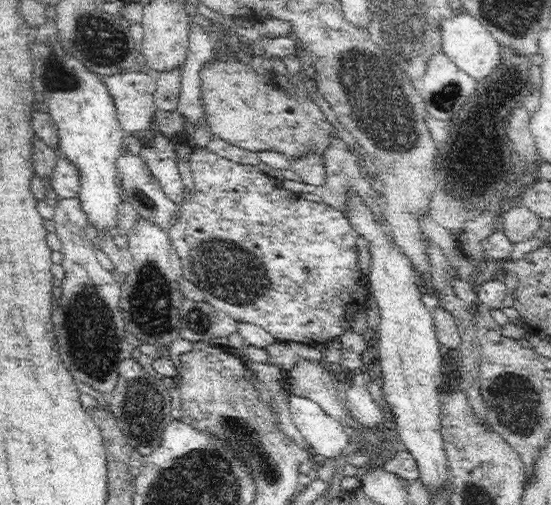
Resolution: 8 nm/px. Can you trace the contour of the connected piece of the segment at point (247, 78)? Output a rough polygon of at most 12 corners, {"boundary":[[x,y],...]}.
{"boundary":[[242,58],[200,71],[213,133],[324,160],[340,137],[306,90]]}

